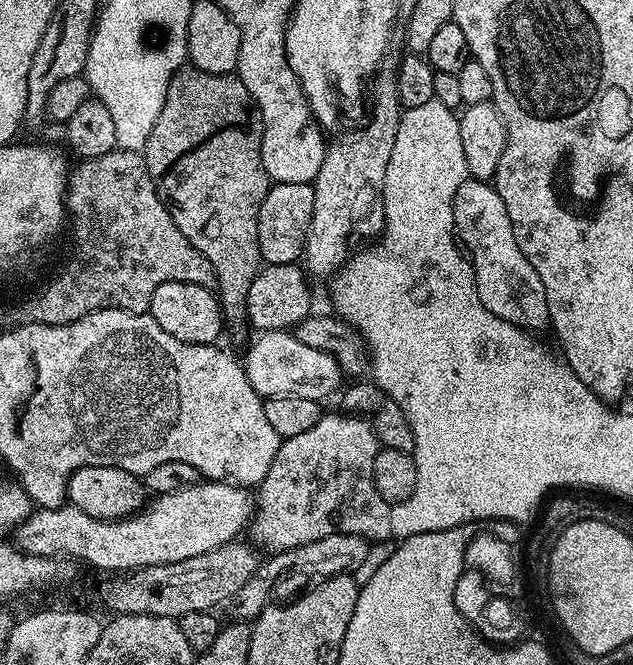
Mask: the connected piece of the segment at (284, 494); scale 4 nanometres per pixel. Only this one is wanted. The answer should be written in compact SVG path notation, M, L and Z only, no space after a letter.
M339 411L336 412L330 413L329 416L328 413L321 415L320 420L314 422L314 426L310 426L310 430L306 430L306 434L294 434L294 438L289 440L281 439L278 454L274 458L274 462L270 462L270 470L266 470L266 478L254 492L254 511L250 521L252 537L250 537L250 540L257 549L263 550L268 554L285 552L291 548L306 546L306 542L318 542L318 538L327 538L330 534L354 534L369 542L389 539L392 536L392 531L390 530L390 510L392 505L385 502L382 494L378 494L378 490L374 486L374 458L380 452L382 445L379 438L376 437L375 430L372 428L371 419L363 416L341 414Z

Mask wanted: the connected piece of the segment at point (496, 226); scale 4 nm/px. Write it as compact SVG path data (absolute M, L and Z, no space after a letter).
M474 179L458 186L458 194L454 194L454 232L472 262L482 306L486 306L490 314L519 328L547 329L550 321L542 278L538 278L538 270L534 270L526 254L522 254L518 238L514 238L510 214L506 214L506 202L502 202L495 186Z

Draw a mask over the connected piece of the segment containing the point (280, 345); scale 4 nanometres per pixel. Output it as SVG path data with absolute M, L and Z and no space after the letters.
M291 331L262 332L255 337L248 357L243 357L244 372L252 389L262 398L270 396L297 396L321 402L341 387L342 373L338 363L329 352L314 350L306 342L298 342Z

